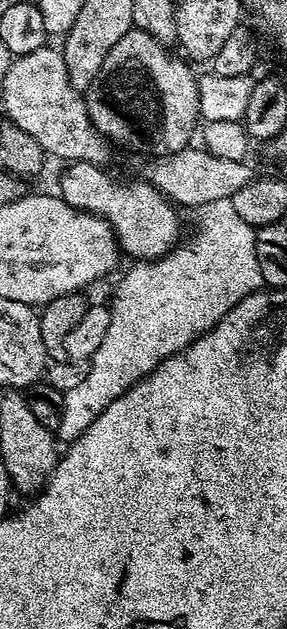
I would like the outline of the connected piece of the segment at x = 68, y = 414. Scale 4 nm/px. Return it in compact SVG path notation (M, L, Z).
M231 198L218 199L214 202L208 202L206 205L197 207L196 214L196 233L189 238L185 244L180 244L176 249L165 251L154 260L145 262L136 262L131 266L132 269L121 278L116 284L116 293L110 299L110 327L106 329L106 338L102 341L102 346L98 346L98 350L93 354L88 364L88 373L85 380L81 384L74 386L74 389L64 393L64 402L60 411L59 426L56 429L56 436L59 441L71 442L80 437L90 426L90 422L96 420L98 414L102 414L102 410L106 410L106 406L110 406L110 402L114 402L114 398L118 398L122 394L126 394L126 390L130 390L138 381L149 376L153 370L158 367L162 361L168 356L174 355L175 352L182 351L185 346L192 344L204 332L209 332L215 324L223 318L238 302L242 302L242 298L246 298L251 292L261 291L265 287L264 275L262 274L262 266L258 266L258 250L256 249L256 229L251 228L246 222L242 222L242 218L238 218L235 213L234 204Z

